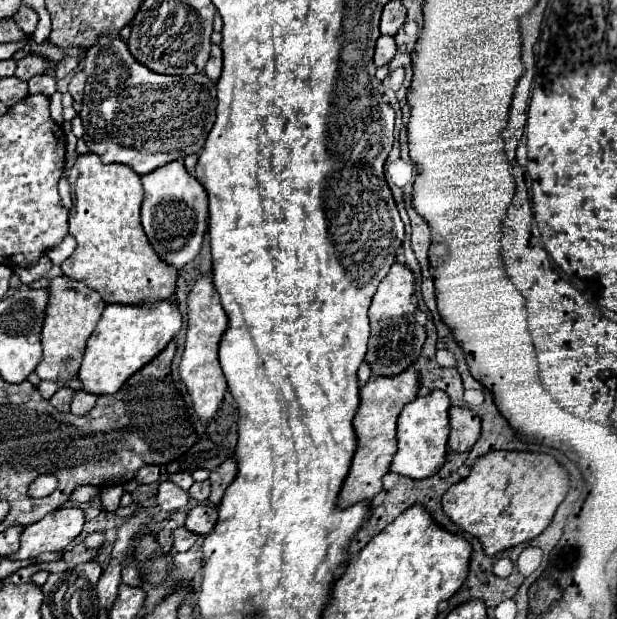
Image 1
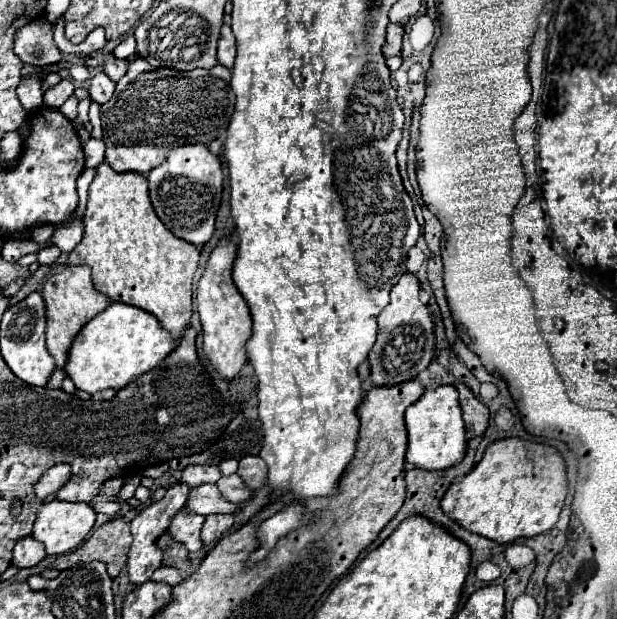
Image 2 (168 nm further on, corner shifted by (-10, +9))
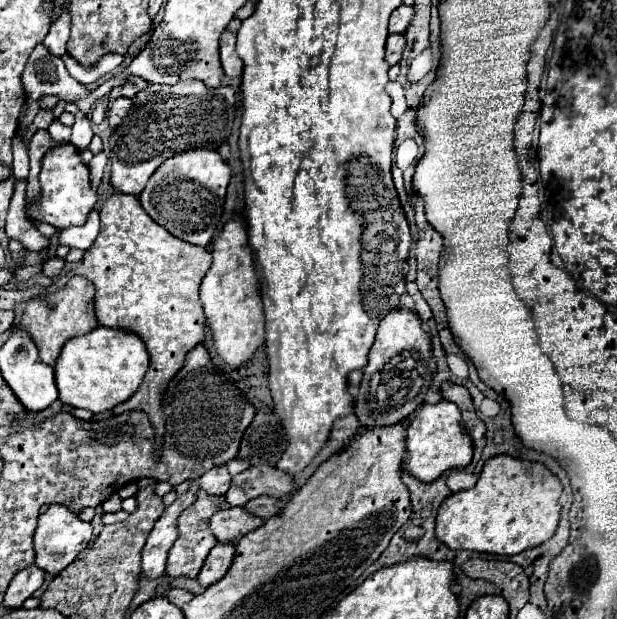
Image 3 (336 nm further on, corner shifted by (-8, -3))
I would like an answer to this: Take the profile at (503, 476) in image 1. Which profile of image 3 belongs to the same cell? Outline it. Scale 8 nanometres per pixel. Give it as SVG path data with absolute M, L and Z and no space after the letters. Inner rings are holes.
M512 456L486 460L474 488L450 494L436 516L436 538L450 550L514 556L546 542L560 520L562 484L538 462Z

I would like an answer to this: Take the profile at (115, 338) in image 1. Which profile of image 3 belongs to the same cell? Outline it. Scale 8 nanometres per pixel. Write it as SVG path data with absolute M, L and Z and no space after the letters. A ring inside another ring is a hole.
M98 326L90 334L72 338L62 346L62 352L54 364L60 400L62 404L74 408L86 408L92 414L112 410L114 406L126 402L140 388L148 370L148 362L150 358L146 346L136 334Z

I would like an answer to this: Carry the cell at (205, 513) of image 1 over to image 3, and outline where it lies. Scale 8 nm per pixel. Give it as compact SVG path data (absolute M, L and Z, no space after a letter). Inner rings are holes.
M216 544L216 548L212 548L212 552L208 554L208 560L204 562L204 568L198 574L198 582L202 588L208 588L210 584L216 584L218 580L224 578L224 574L228 572L230 564L234 560L234 546L232 544Z

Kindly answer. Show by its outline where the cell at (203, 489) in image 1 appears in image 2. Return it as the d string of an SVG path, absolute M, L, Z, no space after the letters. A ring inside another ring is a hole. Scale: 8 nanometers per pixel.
M238 474L222 476L222 480L218 480L218 482L216 482L216 486L218 486L220 494L222 494L226 500L234 502L234 504L238 504L238 502L244 502L244 500L252 498L252 492L242 484L242 478L240 478Z

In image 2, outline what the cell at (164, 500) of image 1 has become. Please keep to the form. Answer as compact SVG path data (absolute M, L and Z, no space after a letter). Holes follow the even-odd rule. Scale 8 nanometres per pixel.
M200 484L196 488L190 488L186 500L186 510L202 516L206 516L206 512L234 514L238 508L240 504L232 504L220 496L216 484Z

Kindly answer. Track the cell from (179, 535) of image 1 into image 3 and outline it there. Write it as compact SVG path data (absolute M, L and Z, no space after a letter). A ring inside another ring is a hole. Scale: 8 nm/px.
M198 490L196 504L192 508L188 508L188 512L184 512L184 516L180 516L180 536L168 554L168 566L166 566L168 576L186 576L186 578L198 576L208 552L216 546L216 538L210 532L208 522L212 518L212 514L216 514L218 510L224 510L224 508L232 508L224 496L212 496L206 490Z

